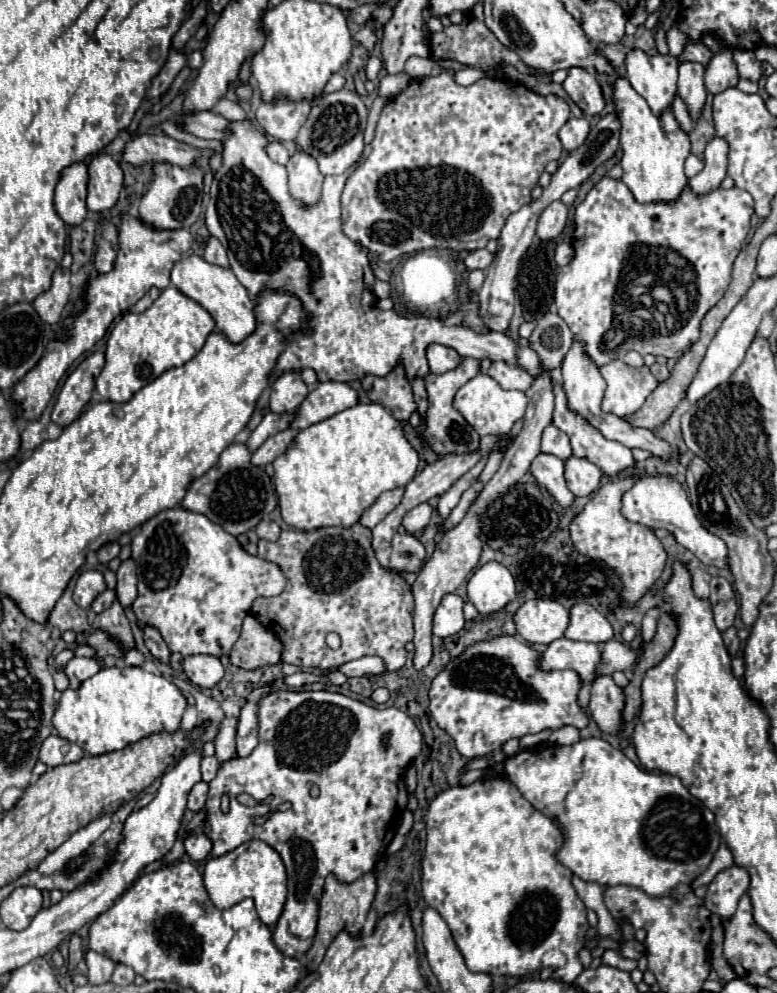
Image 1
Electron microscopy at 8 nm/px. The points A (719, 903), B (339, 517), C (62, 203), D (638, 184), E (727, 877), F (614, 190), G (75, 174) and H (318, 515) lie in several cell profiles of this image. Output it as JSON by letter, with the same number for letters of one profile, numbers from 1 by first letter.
{"A":1,"B":2,"C":3,"D":4,"E":1,"F":5,"G":3,"H":2}

